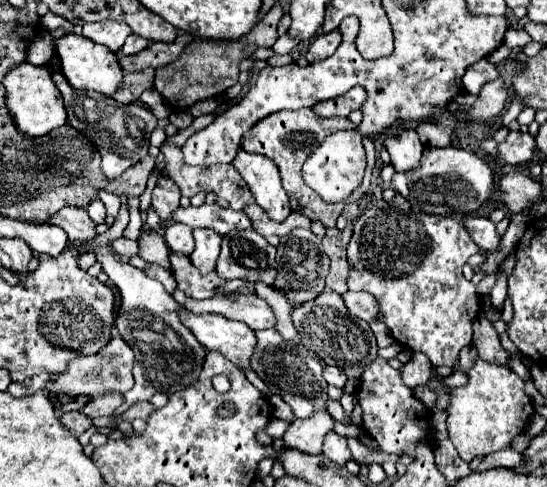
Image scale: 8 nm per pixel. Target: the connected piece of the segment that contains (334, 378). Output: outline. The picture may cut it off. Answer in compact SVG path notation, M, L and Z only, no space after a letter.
M326 366L324 368L324 380L328 382L328 384L332 384L332 386L336 386L336 388L344 388L344 384L346 384L346 376L344 376L344 372L340 370L340 368L336 368L336 366Z

